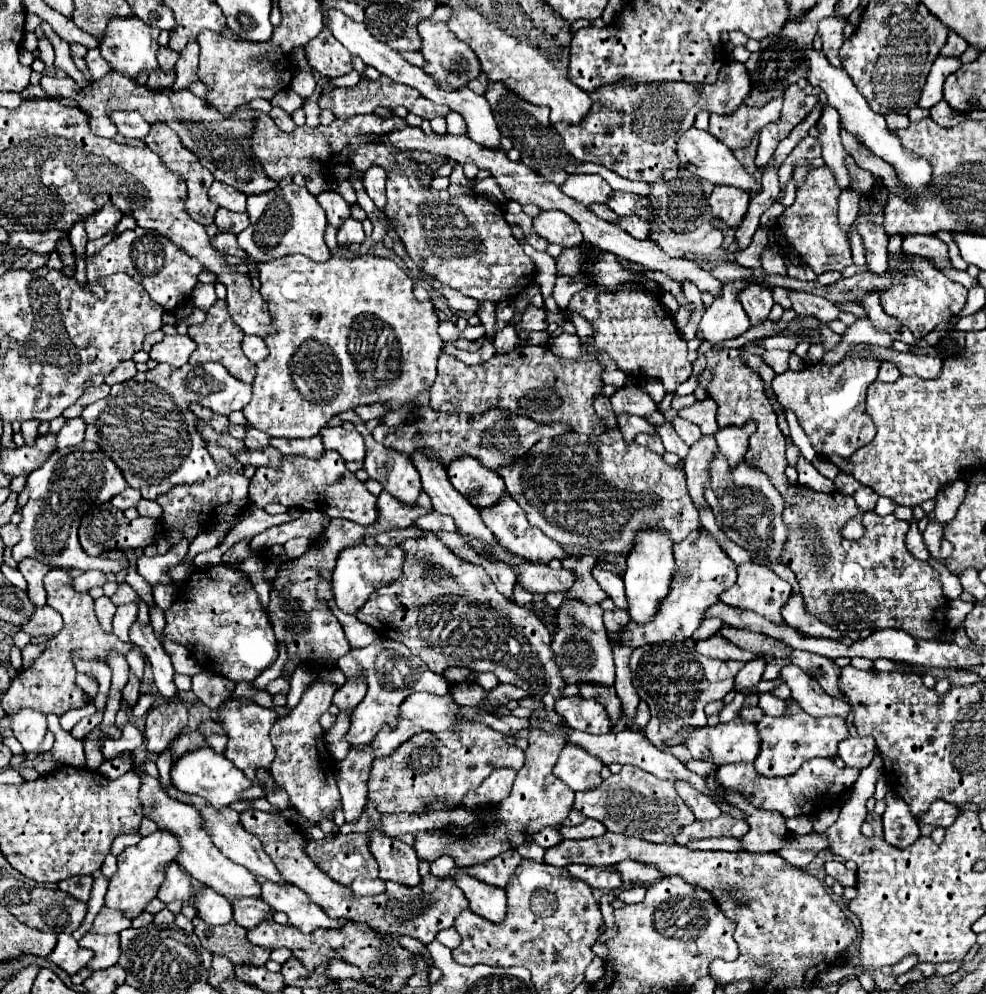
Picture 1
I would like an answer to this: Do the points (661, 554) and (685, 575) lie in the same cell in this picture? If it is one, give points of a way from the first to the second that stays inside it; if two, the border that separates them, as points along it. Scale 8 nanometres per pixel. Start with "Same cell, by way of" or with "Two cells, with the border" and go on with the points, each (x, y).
Two cells, with the border (660, 606), (663, 606), (663, 601), (670, 593), (672, 580), (675, 578), (677, 570), (676, 561), (673, 557), (673, 545)

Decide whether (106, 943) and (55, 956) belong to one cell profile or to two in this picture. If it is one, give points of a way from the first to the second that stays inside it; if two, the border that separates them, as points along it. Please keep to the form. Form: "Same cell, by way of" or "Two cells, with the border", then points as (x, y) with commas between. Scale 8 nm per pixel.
Two cells, with the border (79, 941), (80, 946), (82, 948), (87, 948), (95, 952), (94, 958), (92, 958), (92, 961), (89, 963), (89, 967)

